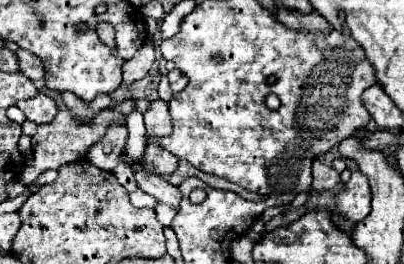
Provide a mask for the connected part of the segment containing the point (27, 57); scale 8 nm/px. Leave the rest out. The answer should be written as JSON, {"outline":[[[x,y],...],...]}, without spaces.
{"outline":[[[20,49],[16,51],[16,57],[20,61],[20,71],[30,77],[32,81],[40,81],[44,79],[44,65],[40,65],[40,59],[32,53],[28,53],[26,49]]]}

